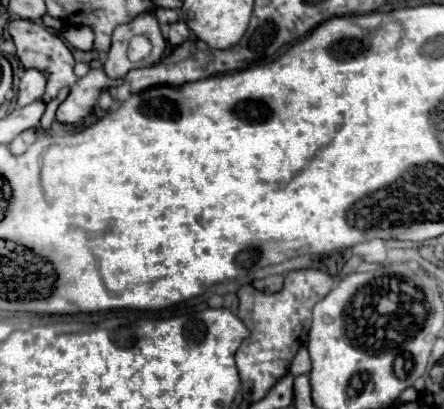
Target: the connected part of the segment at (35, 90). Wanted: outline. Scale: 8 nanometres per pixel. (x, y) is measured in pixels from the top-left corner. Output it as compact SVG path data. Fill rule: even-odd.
M28 69L24 77L20 79L20 89L18 89L18 107L30 105L42 97L46 89L46 77L44 73L36 69Z

